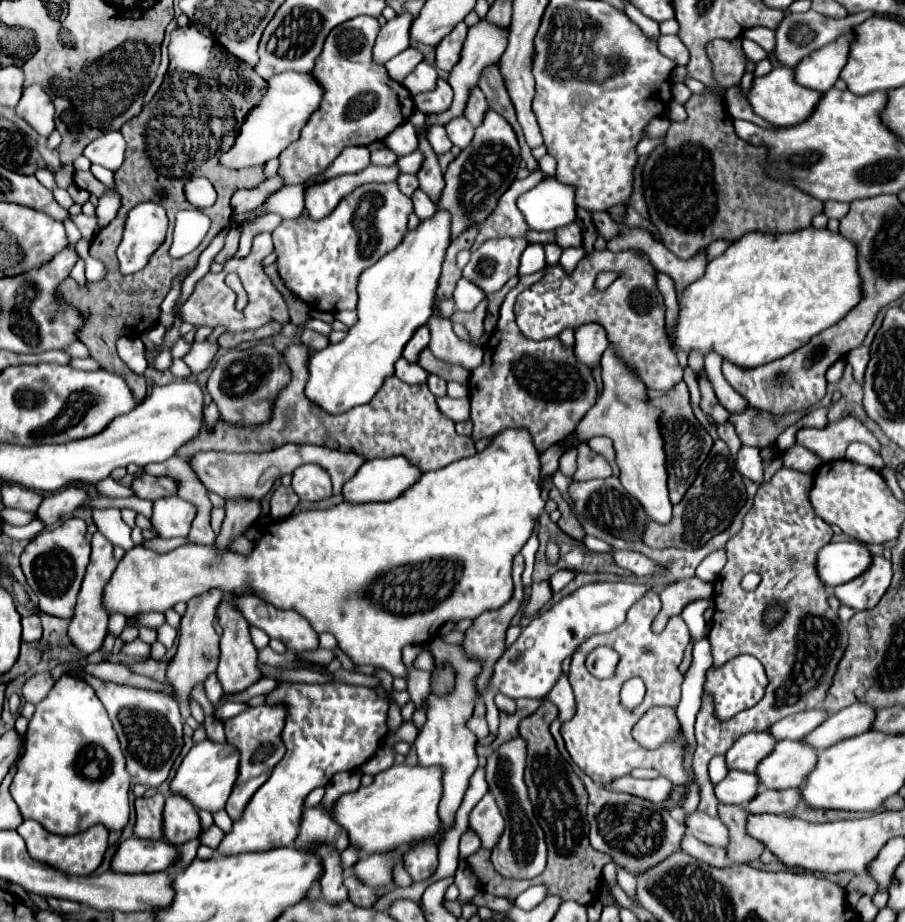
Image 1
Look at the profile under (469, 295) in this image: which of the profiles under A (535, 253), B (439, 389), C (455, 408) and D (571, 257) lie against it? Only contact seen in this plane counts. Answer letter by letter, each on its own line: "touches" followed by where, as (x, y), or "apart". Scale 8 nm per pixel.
A: apart
B: apart
C: apart
D: apart

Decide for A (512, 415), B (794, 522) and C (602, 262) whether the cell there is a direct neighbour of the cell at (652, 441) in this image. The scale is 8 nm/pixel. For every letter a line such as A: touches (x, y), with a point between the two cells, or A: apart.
A: touches (573, 429)
B: apart
C: touches (630, 366)

